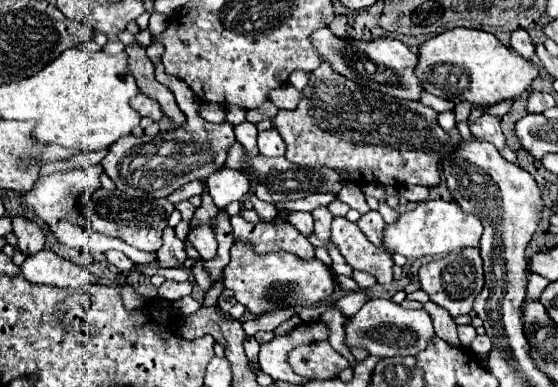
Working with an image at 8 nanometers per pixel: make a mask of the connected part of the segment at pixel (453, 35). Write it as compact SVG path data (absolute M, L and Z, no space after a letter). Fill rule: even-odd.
M458 27L444 31L418 47L416 77L420 77L424 91L432 95L450 99L452 103L468 101L486 107L526 93L530 83L538 77L538 67L516 55L514 49L502 45L496 35Z

